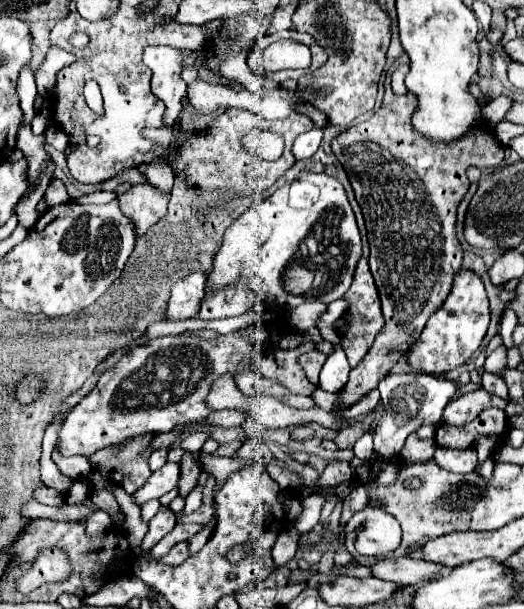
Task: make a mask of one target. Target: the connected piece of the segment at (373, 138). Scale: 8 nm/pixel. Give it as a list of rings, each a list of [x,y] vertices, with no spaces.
[[[389,69],[385,77],[385,97],[383,97],[381,109],[369,121],[343,131],[343,135],[337,135],[331,141],[331,151],[347,171],[351,187],[355,191],[355,199],[365,217],[367,239],[369,239],[369,267],[379,291],[385,325],[377,333],[373,347],[365,355],[365,361],[361,361],[361,365],[351,369],[349,381],[343,387],[343,391],[325,393],[323,389],[317,387],[311,393],[311,399],[315,401],[315,405],[329,413],[333,407],[353,405],[359,399],[363,399],[365,393],[369,393],[371,389],[377,389],[377,381],[381,381],[381,377],[391,371],[397,359],[409,351],[413,341],[417,341],[417,337],[421,335],[427,319],[443,305],[445,297],[449,295],[453,275],[463,265],[463,249],[457,241],[455,221],[457,221],[457,207],[463,201],[465,193],[469,191],[469,179],[465,171],[470,166],[497,167],[505,157],[505,149],[499,145],[495,135],[483,129],[481,125],[473,127],[473,131],[469,131],[461,141],[453,141],[453,145],[429,145],[429,141],[425,141],[419,133],[413,133],[413,127],[409,121],[417,101],[413,101],[411,95],[401,97],[393,93],[391,73],[393,69]]]

